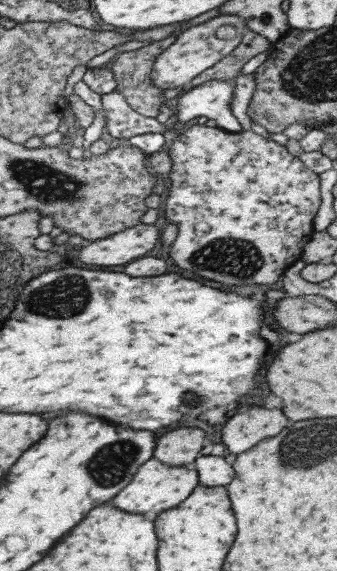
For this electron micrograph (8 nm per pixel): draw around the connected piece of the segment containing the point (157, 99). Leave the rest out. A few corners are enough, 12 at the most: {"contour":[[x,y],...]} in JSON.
{"contour":[[171,36],[109,62],[118,91],[138,114],[157,119],[168,104],[153,82]]}

